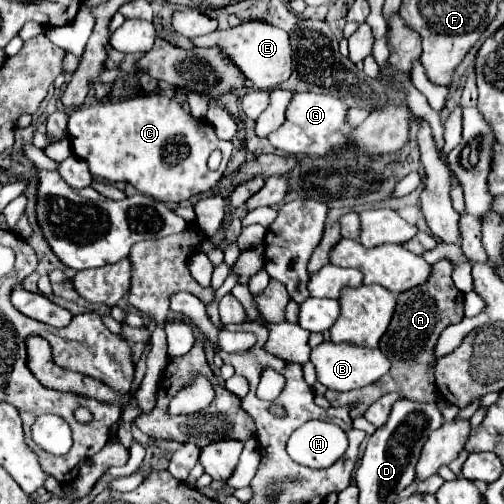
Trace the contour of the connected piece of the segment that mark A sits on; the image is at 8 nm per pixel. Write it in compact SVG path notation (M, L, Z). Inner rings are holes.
M440 260L438 264L432 266L432 276L426 284L398 294L398 308L394 312L394 318L390 322L390 328L386 336L380 340L382 352L390 356L392 368L390 372L378 380L378 384L372 384L364 392L372 392L366 396L352 396L352 394L342 394L342 392L332 392L328 390L324 396L332 406L348 406L350 404L350 416L362 416L366 408L378 400L378 396L384 396L388 392L398 392L400 396L410 396L410 400L426 400L434 402L438 400L436 394L436 380L434 380L434 346L438 342L440 332L456 324L464 318L464 294L454 286L452 282L452 262L450 260ZM444 306L444 314L442 314Z

